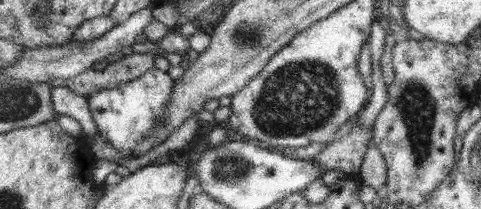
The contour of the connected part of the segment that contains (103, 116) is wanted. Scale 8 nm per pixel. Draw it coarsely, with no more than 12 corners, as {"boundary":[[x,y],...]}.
{"boundary":[[154,67],[93,92],[101,136],[134,156],[165,124],[176,82]]}

